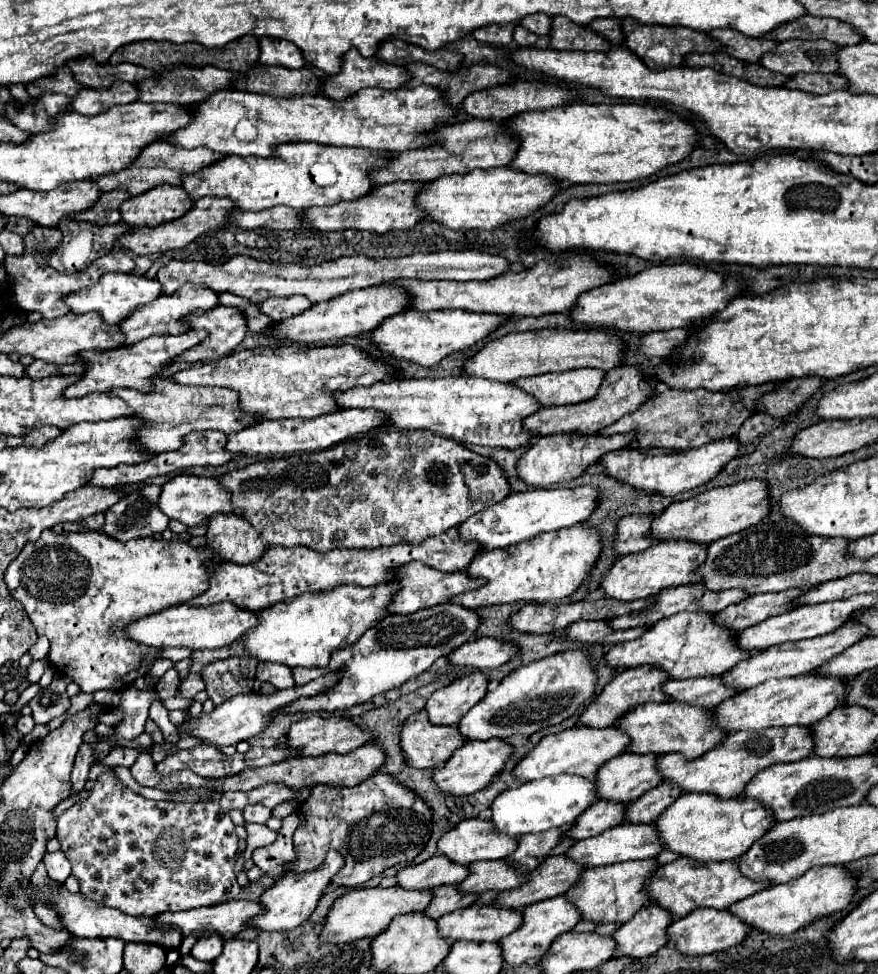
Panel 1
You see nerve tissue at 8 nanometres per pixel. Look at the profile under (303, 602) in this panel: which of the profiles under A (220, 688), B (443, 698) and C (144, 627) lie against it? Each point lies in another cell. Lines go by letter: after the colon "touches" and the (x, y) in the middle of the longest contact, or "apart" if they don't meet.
A: touches (253, 658)
B: apart
C: touches (251, 626)

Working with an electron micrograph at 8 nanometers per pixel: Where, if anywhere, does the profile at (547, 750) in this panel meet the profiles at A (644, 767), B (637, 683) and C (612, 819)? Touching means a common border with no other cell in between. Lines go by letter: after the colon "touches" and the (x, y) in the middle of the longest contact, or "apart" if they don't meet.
A: touches (606, 761)
B: touches (597, 727)
C: apart

